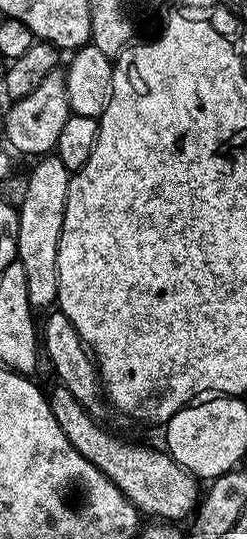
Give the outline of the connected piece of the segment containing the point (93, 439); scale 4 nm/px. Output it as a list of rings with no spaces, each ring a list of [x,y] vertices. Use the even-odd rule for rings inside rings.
[[[55,383],[49,389],[49,400],[53,419],[65,431],[65,439],[73,447],[111,480],[131,502],[140,514],[152,513],[152,518],[167,523],[179,523],[182,517],[190,518],[201,500],[201,485],[186,469],[181,468],[171,454],[162,448],[150,449],[147,445],[126,445],[119,437],[114,437],[107,429],[102,429],[94,421],[92,410],[86,409],[65,386]],[[200,485],[200,489],[199,489]]]

